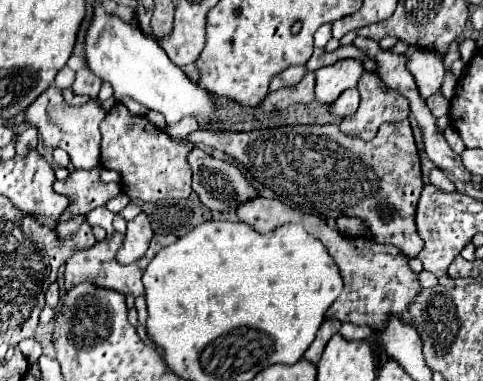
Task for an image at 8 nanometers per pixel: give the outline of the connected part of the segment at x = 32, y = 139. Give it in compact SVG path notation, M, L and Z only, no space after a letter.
M28 127L22 131L22 135L18 135L16 149L20 157L26 157L30 151L36 149L36 145L38 145L38 131L34 127Z

